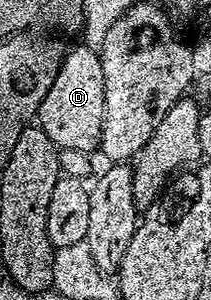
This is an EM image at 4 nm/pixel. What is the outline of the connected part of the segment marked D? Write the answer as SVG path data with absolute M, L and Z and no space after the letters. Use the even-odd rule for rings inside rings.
M73 46L64 56L58 69L58 77L54 77L54 85L50 85L50 93L42 97L38 125L46 133L46 137L56 143L57 148L65 147L92 153L100 145L105 109L104 78L99 54L93 48L91 51L88 47Z

